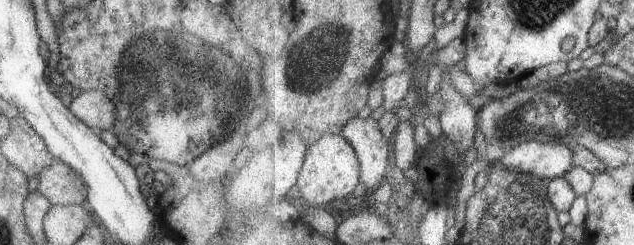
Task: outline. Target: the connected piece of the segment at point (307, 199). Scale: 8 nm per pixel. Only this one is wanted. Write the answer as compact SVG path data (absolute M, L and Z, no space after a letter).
M324 135L318 143L308 148L292 207L320 207L345 199L348 195L352 195L358 183L361 183L361 164L354 147L344 139L343 135Z

